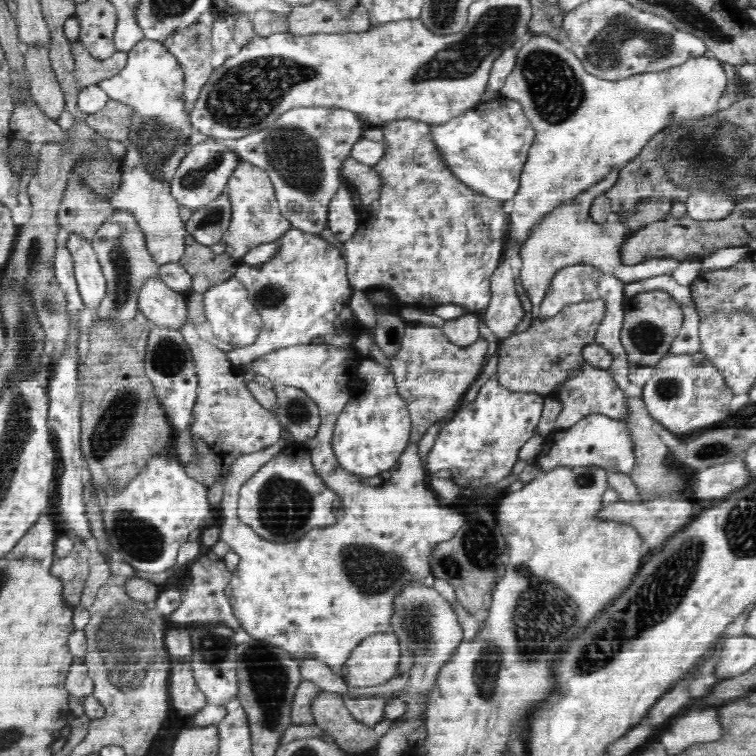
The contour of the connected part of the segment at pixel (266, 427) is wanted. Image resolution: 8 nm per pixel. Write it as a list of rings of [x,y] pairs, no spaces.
[[[187,320],[187,324],[180,330],[190,347],[198,377],[198,396],[193,406],[190,426],[198,460],[186,463],[185,471],[209,489],[216,482],[224,485],[230,466],[240,456],[259,452],[278,442],[283,428],[275,414],[253,397],[253,393],[244,383],[243,372],[234,368],[227,359],[226,352],[202,340],[193,326]]]

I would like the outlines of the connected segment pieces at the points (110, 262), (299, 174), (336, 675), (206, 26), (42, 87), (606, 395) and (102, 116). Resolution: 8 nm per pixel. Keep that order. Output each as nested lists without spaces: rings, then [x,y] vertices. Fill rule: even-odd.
[[[118,209],[96,230],[91,244],[107,282],[107,293],[96,309],[96,318],[102,321],[130,322],[140,312],[138,292],[142,284],[152,276],[159,276],[158,263],[154,262],[147,250],[142,227],[138,226],[138,222],[130,212]]]
[[[298,106],[282,113],[268,128],[227,143],[242,161],[264,169],[274,186],[282,217],[292,222],[294,228],[318,235],[327,226],[328,204],[344,183],[341,166],[350,158],[349,152],[366,128],[361,117],[348,110]]]
[[[306,658],[299,662],[301,676],[303,681],[314,682],[321,691],[346,694],[348,685],[340,676],[340,672],[334,672],[322,660],[315,658]]]
[[[213,9],[207,10],[194,24],[174,33],[174,36],[166,38],[163,42],[167,51],[174,55],[179,66],[182,67],[183,92],[180,94],[180,98],[182,98],[182,102],[188,104],[186,112],[190,112],[190,106],[193,106],[196,99],[200,96],[201,90],[205,87],[213,71],[211,30],[215,14]]]
[[[30,44],[23,50],[29,92],[32,92],[33,100],[36,100],[38,108],[49,116],[50,120],[57,122],[60,112],[67,108],[67,96],[50,66],[48,48]]]
[[[586,361],[575,369],[562,384],[558,384],[558,388],[554,392],[544,395],[544,398],[556,399],[562,403],[562,412],[558,414],[558,420],[554,424],[557,430],[574,426],[578,420],[582,420],[582,417],[588,416],[588,414],[604,414],[610,418],[624,421],[628,413],[624,392],[616,384],[610,370],[594,368]]]
[[[109,98],[106,106],[85,117],[86,123],[104,138],[127,143],[132,130],[133,108]]]

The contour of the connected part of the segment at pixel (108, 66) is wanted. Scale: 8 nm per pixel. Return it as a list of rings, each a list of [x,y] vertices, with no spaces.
[[[80,40],[69,41],[73,51],[74,70],[77,87],[81,89],[115,77],[127,63],[128,52],[116,51],[106,60],[94,58]]]

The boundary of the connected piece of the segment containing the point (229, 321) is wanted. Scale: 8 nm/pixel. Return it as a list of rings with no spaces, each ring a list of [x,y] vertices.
[[[235,276],[211,285],[203,294],[203,303],[207,322],[213,333],[222,340],[224,350],[245,347],[257,339],[263,326],[261,317],[249,301],[247,288]]]

